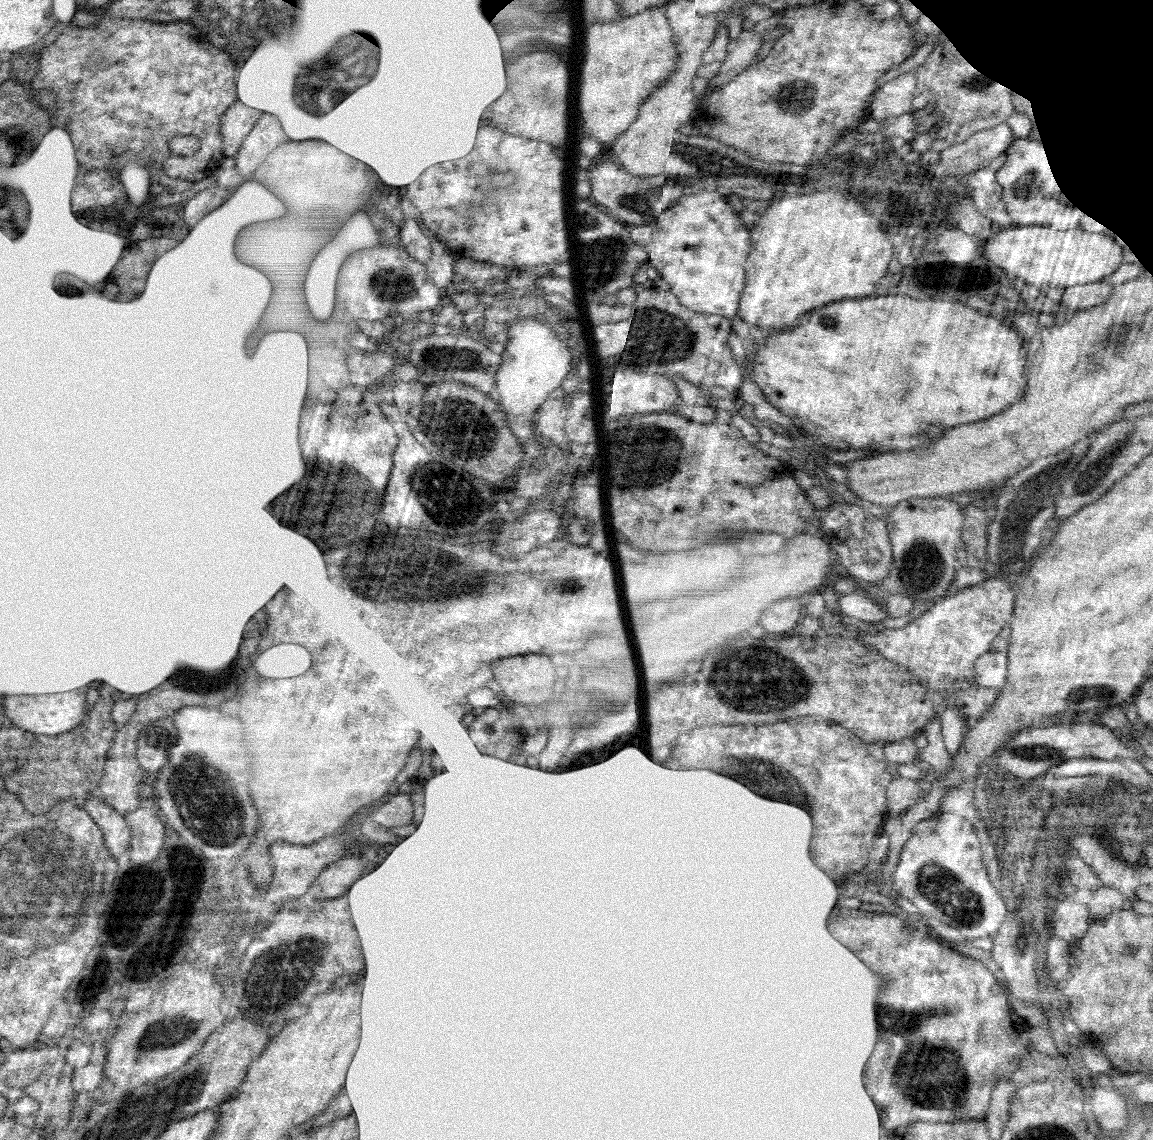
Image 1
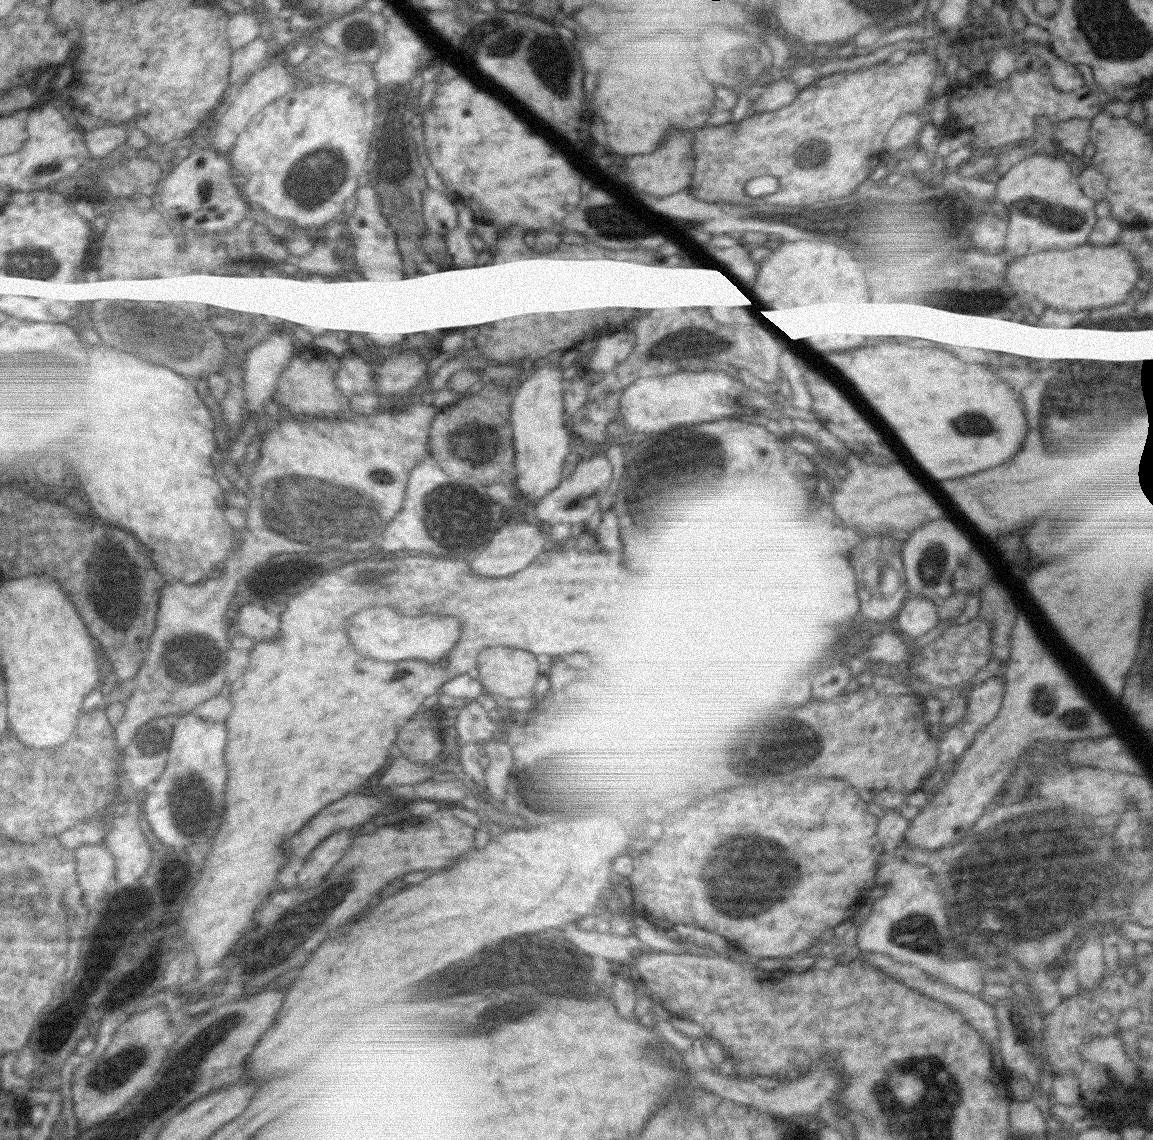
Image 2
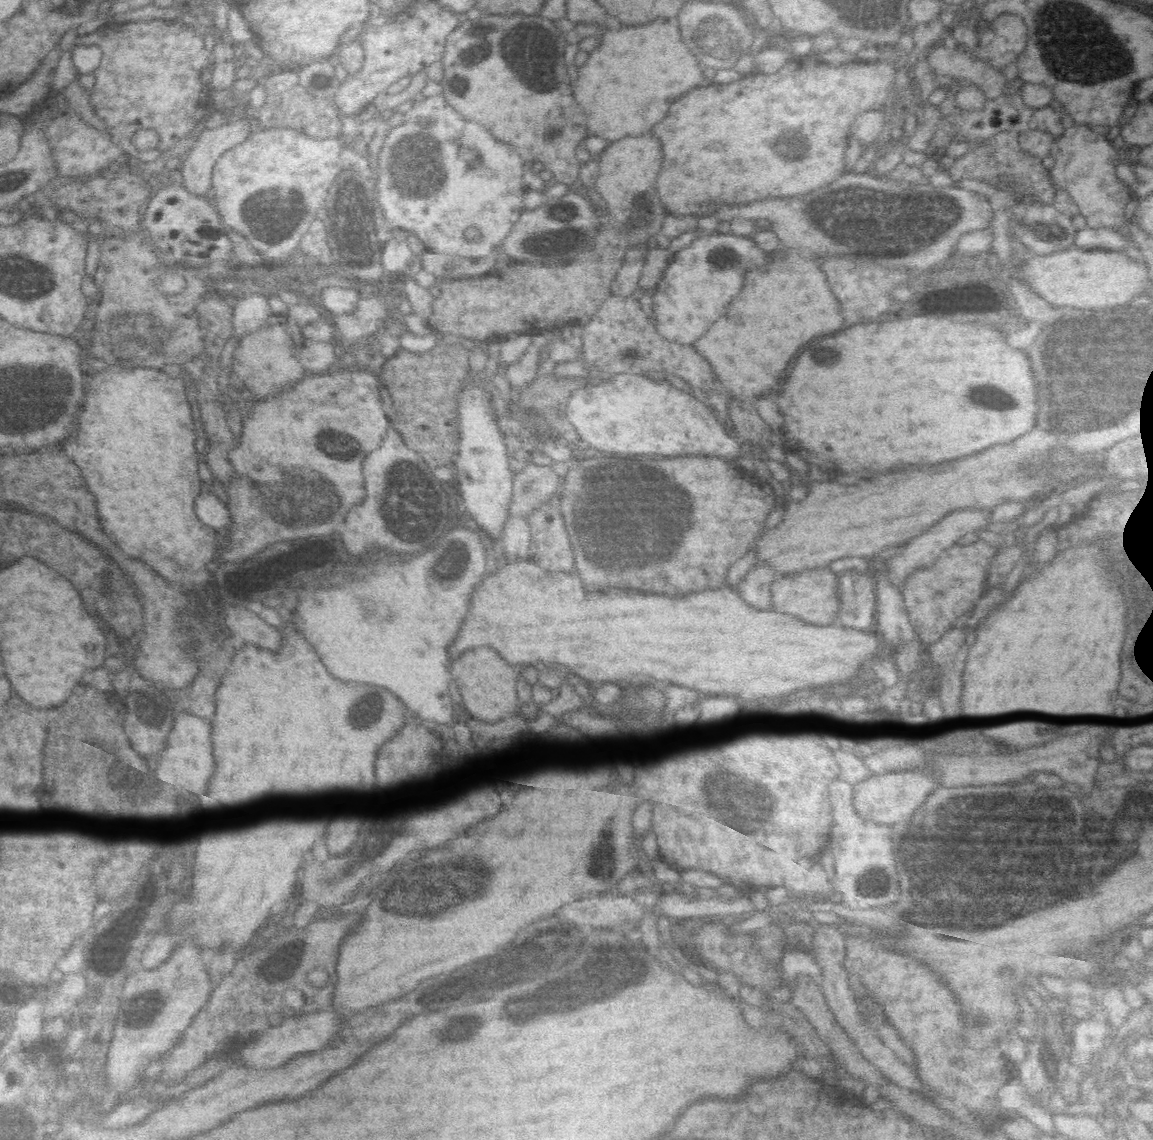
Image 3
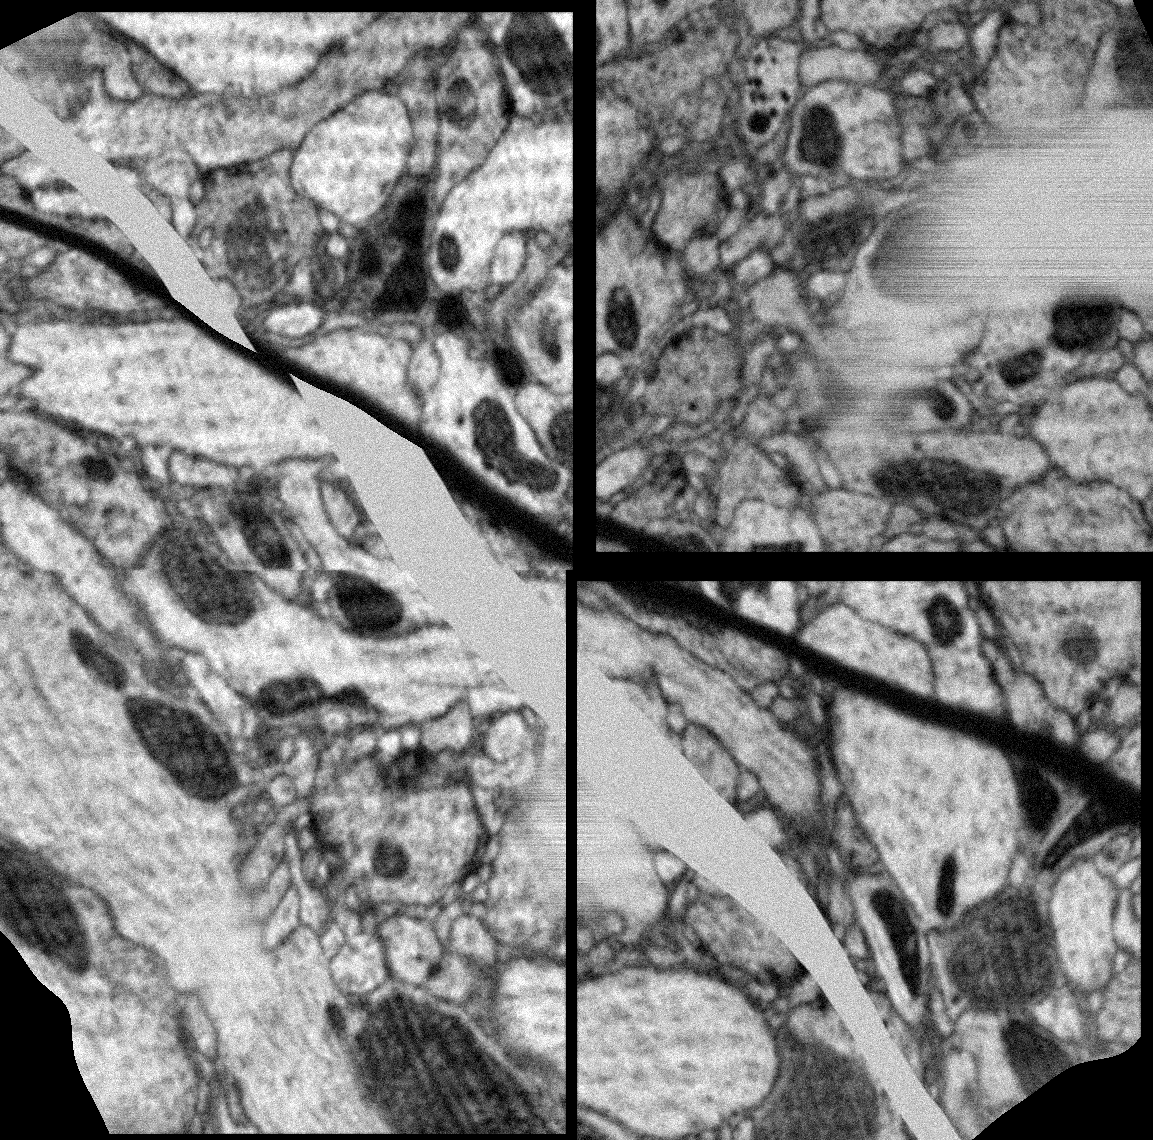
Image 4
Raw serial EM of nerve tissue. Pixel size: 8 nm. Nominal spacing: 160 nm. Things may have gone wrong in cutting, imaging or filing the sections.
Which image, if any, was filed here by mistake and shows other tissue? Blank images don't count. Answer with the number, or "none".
none

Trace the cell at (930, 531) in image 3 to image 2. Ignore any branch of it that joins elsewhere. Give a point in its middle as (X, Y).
(931, 555)

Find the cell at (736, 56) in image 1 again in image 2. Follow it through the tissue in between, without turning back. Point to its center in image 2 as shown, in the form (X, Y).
(783, 94)

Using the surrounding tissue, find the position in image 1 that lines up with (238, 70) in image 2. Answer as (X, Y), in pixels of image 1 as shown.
(247, 114)

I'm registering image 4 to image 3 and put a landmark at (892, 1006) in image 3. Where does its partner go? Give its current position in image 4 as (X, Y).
(255, 1018)

